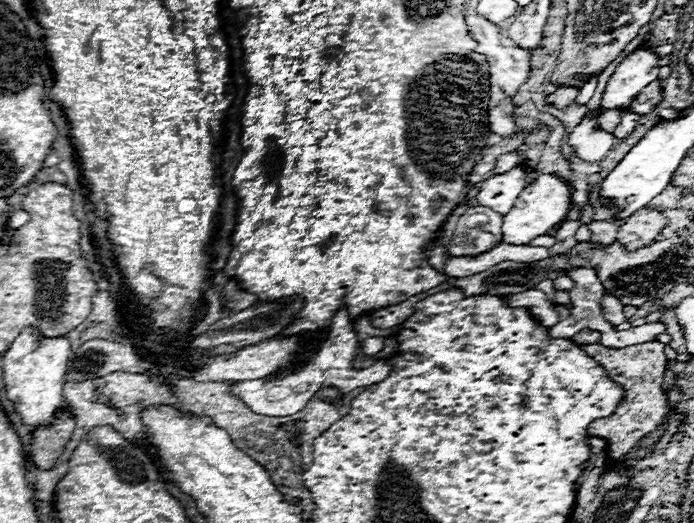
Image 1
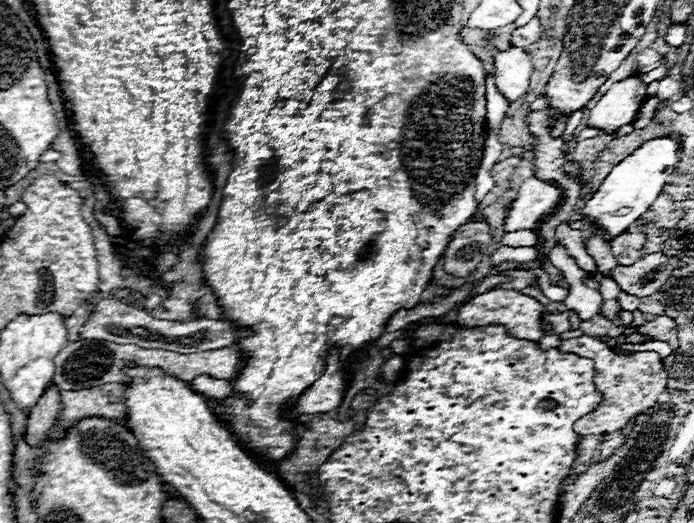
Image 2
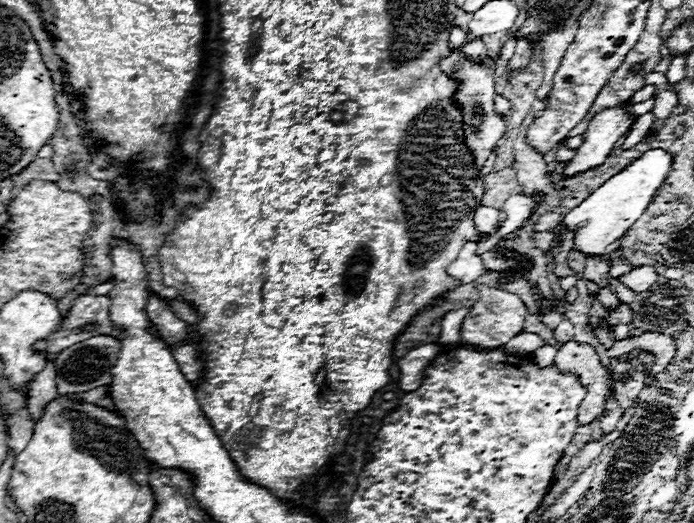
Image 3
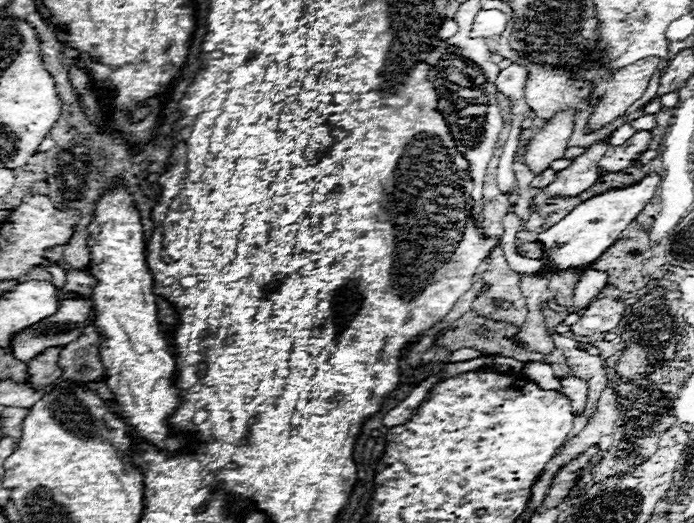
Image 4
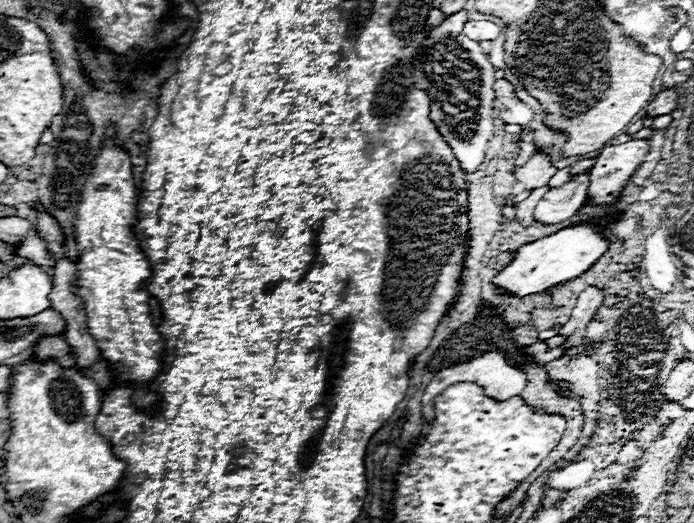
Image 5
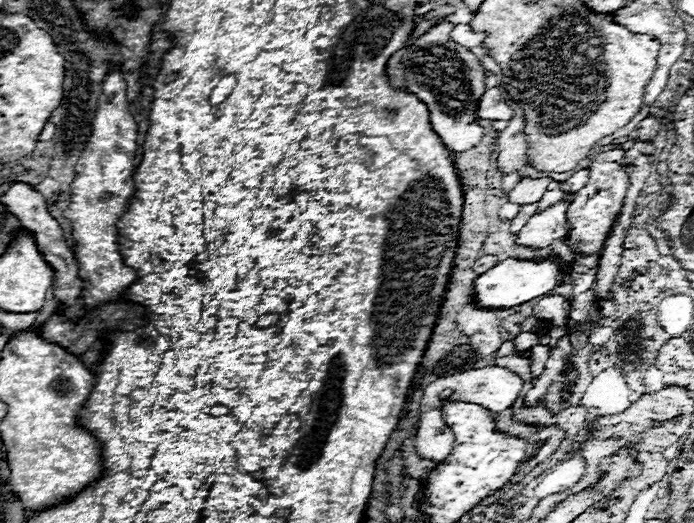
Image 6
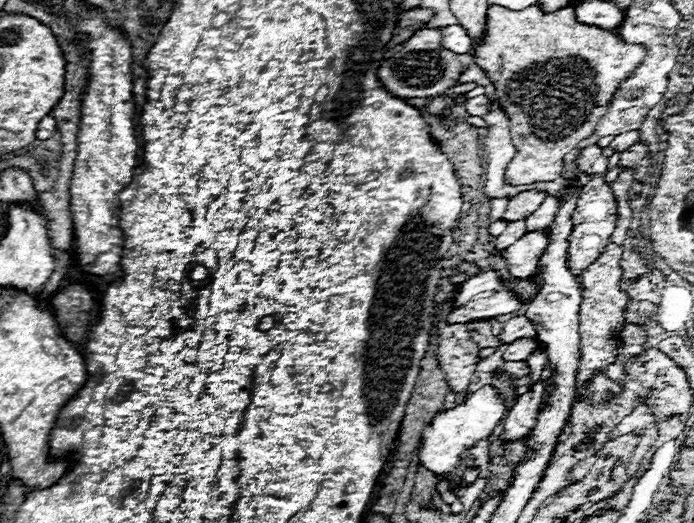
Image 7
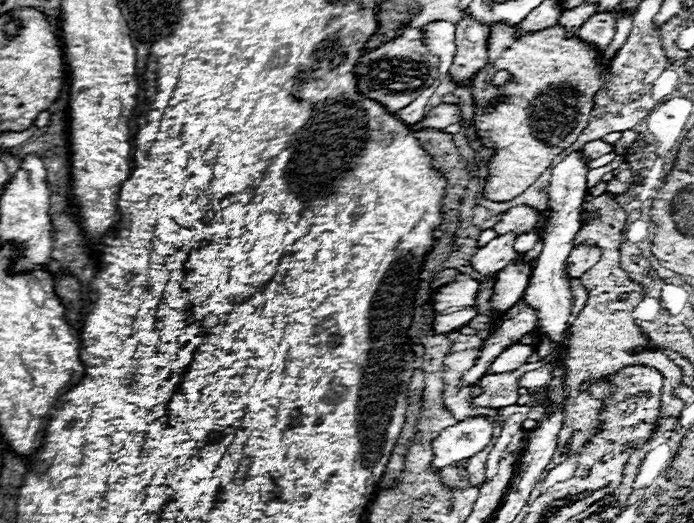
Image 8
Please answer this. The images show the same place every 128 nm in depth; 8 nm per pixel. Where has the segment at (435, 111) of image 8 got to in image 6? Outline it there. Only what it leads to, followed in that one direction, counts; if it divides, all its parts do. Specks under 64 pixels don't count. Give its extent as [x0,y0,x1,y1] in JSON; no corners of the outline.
[478,86,514,120]

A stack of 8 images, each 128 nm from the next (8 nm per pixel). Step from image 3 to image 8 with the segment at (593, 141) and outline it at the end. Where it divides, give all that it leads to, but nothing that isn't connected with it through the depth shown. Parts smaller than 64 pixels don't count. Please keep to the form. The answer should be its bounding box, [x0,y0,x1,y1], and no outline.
[492,254,532,314]

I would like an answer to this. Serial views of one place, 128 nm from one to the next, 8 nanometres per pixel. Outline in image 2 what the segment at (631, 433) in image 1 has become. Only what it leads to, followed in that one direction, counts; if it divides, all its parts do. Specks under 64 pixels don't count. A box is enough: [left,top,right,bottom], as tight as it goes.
[560,336,668,434]

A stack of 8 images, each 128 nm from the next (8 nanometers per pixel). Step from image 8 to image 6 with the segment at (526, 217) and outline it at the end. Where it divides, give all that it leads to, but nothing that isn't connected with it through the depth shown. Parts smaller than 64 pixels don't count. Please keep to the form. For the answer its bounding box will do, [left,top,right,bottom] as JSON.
[510,178,552,204]

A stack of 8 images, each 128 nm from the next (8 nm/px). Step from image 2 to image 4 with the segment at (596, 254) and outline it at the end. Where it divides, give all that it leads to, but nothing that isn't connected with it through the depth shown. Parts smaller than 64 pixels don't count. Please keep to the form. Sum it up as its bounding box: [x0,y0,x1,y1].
[574,268,608,308]

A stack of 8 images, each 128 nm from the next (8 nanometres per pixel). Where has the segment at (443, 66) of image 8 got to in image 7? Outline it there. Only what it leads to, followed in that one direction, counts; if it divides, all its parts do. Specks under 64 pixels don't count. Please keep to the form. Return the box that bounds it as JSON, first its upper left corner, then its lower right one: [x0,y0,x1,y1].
[442,24,472,54]

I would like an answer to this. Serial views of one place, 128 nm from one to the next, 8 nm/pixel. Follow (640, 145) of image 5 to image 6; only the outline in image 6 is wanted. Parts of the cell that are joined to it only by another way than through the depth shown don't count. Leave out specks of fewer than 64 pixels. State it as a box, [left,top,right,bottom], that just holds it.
[568,148,628,252]

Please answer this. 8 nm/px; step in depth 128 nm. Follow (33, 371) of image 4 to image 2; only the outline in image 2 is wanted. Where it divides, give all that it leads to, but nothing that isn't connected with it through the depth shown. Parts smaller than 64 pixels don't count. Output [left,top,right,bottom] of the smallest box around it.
[26,384,62,448]

